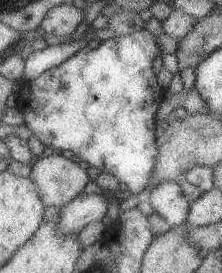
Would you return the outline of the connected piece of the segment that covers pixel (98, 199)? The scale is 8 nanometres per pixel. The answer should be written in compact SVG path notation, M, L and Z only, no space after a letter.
M79 194L63 206L60 216L60 234L78 234L84 226L102 221L110 205L111 198L104 194Z

